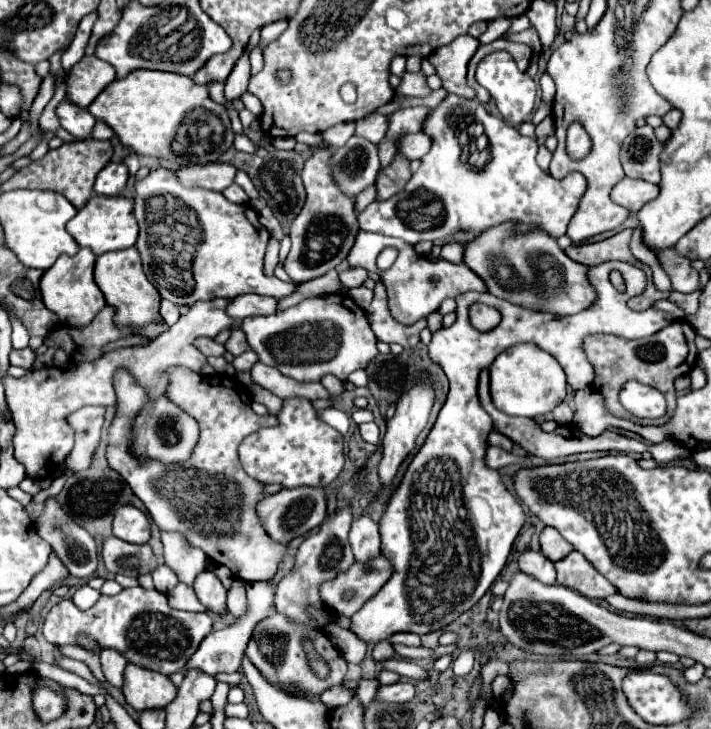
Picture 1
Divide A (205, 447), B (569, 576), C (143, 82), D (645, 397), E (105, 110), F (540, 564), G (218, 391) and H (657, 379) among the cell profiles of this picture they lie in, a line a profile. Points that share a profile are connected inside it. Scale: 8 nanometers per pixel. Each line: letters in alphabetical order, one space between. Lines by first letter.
A G
B
C E
D
F
H

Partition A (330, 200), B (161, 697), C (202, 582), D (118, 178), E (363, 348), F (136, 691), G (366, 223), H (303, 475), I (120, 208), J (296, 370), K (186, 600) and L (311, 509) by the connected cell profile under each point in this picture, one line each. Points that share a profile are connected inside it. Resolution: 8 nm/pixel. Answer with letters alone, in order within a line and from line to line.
A
B F
C
D
E J
G
H
I
K
L

